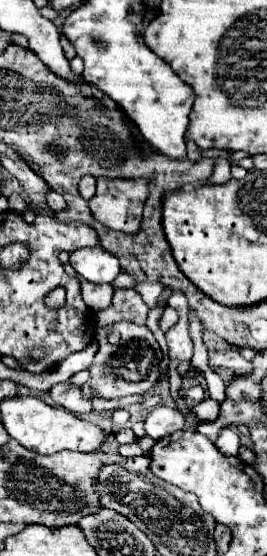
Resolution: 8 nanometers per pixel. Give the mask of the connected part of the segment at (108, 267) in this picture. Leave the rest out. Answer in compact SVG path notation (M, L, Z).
M101 246L79 248L79 250L71 252L69 262L79 276L83 276L85 280L89 280L93 284L113 282L117 278L117 274L121 272L119 260L115 256L111 256L111 252L103 250Z

